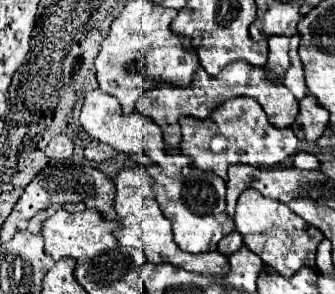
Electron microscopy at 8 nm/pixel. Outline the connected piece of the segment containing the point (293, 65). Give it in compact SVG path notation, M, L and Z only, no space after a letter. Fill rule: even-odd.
M294 34L290 38L290 68L286 70L284 74L284 86L288 86L292 90L292 94L300 100L308 88L306 88L306 80L304 80L304 66L300 62L300 56L298 56L298 46L300 46L300 40L302 36L300 34Z

